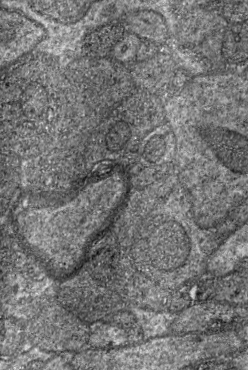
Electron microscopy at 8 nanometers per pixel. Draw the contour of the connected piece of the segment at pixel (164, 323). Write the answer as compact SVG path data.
M128 304L127 311L133 314L135 322L143 329L146 339L172 334L172 323L178 315L170 310L153 311L135 304Z

